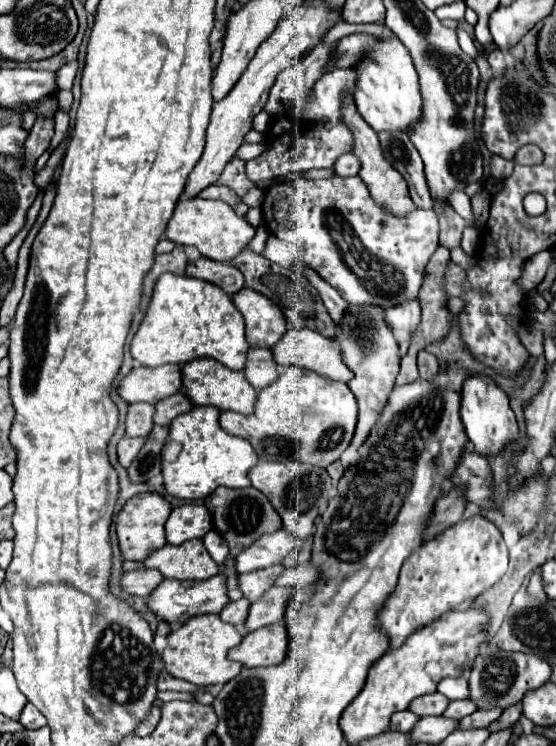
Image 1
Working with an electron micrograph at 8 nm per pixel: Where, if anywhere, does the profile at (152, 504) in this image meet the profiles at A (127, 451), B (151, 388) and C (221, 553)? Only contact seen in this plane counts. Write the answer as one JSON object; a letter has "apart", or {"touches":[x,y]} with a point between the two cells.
{"A":"apart","B":"apart","C":"apart"}

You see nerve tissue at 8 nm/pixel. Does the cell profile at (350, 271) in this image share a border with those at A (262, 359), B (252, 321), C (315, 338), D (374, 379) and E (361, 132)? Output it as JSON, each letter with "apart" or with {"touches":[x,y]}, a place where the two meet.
{"A":"apart","B":"apart","C":"apart","D":{"touches":[367,305]},"E":{"touches":[382,205]}}

